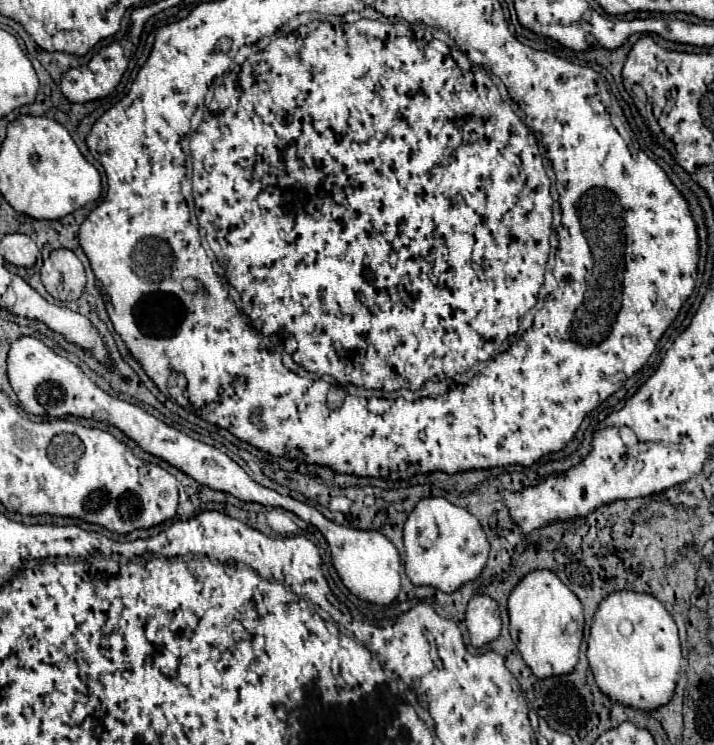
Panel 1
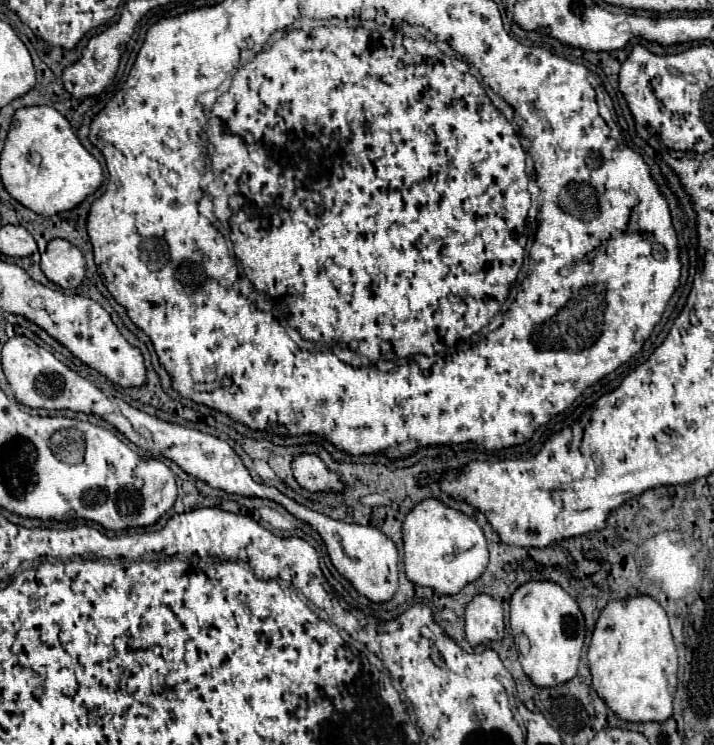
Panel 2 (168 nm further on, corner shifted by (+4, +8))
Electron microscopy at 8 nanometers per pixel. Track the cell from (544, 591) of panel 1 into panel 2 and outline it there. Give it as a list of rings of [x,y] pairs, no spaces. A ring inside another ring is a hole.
[[[526,583],[518,587],[510,601],[510,625],[514,635],[524,633],[530,639],[530,653],[520,655],[524,673],[536,687],[548,689],[570,681],[578,673],[584,645],[584,617],[578,603],[556,583]]]

